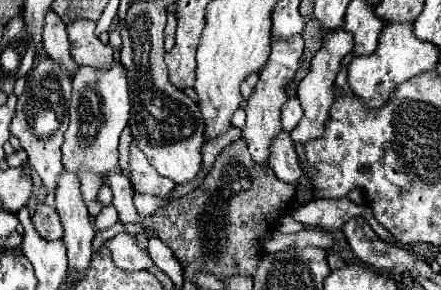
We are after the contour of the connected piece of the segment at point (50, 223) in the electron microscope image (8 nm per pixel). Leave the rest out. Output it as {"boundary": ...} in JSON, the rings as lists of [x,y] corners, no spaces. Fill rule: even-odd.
{"boundary":[[[40,202],[36,206],[36,212],[32,216],[32,224],[44,240],[62,238],[62,224],[60,224],[60,218],[58,218],[58,212],[52,210],[50,206],[46,206],[44,202]]]}

